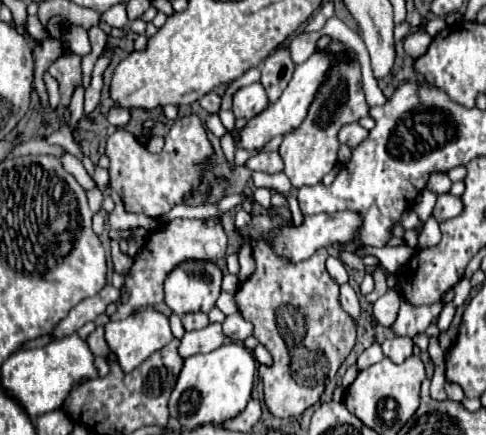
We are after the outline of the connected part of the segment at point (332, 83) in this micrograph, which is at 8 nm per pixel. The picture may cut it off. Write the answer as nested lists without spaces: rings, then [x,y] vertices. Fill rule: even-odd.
[[[321,36],[317,40],[317,52],[323,52],[323,50],[335,56],[335,64],[329,68],[323,84],[319,86],[303,124],[299,128],[291,130],[289,134],[285,134],[283,142],[277,150],[279,156],[285,160],[283,172],[287,174],[287,178],[291,180],[291,184],[295,188],[319,184],[321,178],[325,174],[329,174],[333,170],[333,166],[337,164],[337,154],[341,148],[341,142],[337,138],[339,130],[345,124],[353,124],[353,122],[359,122],[361,118],[369,116],[369,104],[365,100],[363,82],[361,82],[361,66],[359,66],[355,50],[347,48],[337,38]]]

